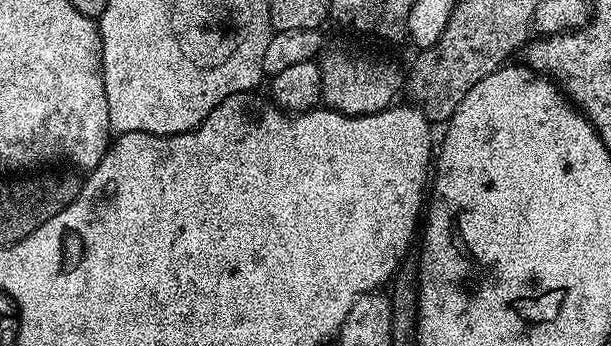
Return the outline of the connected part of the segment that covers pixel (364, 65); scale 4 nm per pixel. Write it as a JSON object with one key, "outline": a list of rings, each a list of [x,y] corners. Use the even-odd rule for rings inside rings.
{"outline":[[[343,51],[326,52],[321,64],[321,96],[328,110],[341,112],[344,115],[373,115],[390,106],[403,85],[403,75],[398,69],[383,61],[365,59]]]}

